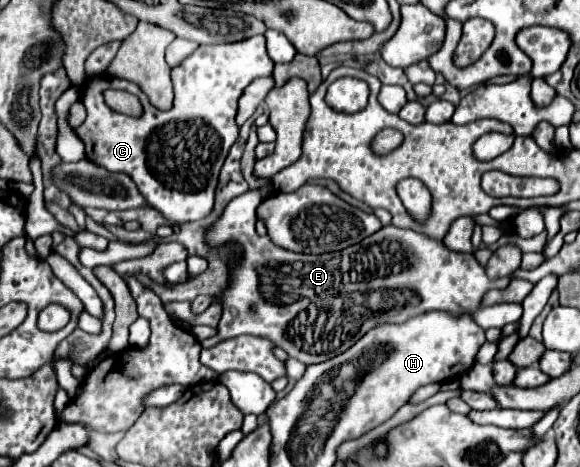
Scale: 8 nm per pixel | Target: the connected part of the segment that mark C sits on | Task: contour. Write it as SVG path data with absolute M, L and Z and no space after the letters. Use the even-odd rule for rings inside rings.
M261 34L231 44L199 46L171 70L175 100L171 110L165 112L151 106L149 98L133 82L113 76L91 76L81 94L87 118L73 132L85 144L87 160L109 172L129 174L145 202L153 210L159 210L169 222L183 224L199 220L213 208L219 170L239 136L235 122L237 100L255 78L271 76L273 66L265 48L265 36ZM105 86L135 94L143 104L143 114L133 118L111 110L103 100Z

